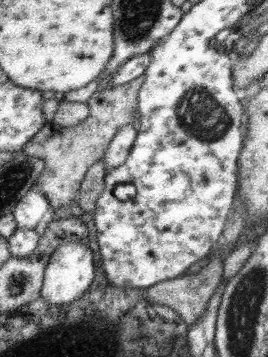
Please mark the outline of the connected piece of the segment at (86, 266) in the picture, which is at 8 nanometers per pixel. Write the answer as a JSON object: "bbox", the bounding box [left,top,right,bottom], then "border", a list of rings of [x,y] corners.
{"bbox":[42,242,94,305],"border":[[[86,242],[59,245],[46,268],[42,295],[51,305],[68,305],[80,299],[94,281],[94,255]]]}

